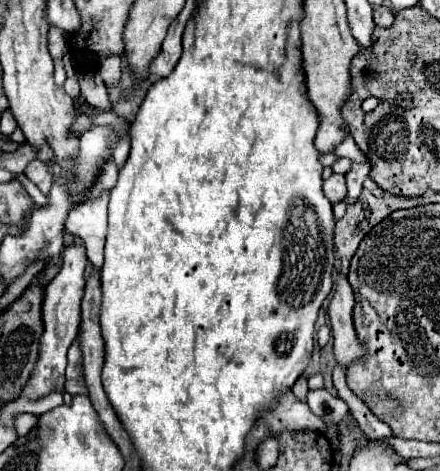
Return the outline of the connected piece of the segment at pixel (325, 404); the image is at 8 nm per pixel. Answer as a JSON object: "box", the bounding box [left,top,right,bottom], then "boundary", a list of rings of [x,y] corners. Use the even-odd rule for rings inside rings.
{"box":[306,388,348,422],"boundary":[[[326,388],[320,390],[308,390],[306,396],[306,404],[310,406],[310,410],[322,418],[324,422],[340,422],[348,410],[346,402],[340,398],[334,398]]]}

